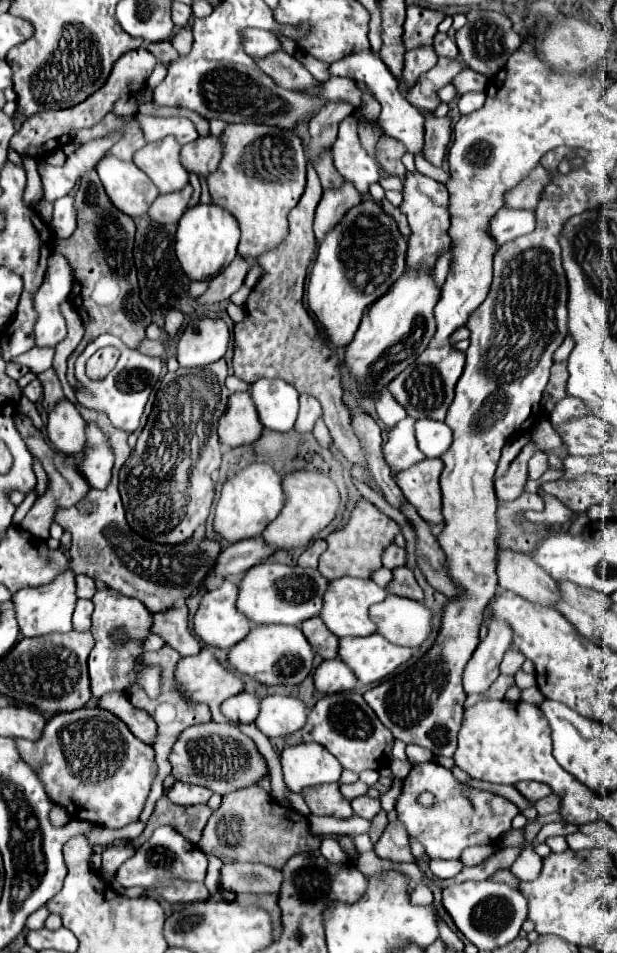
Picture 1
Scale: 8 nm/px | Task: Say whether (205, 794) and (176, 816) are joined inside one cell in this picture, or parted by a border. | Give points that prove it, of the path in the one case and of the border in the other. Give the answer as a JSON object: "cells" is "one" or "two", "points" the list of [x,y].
{"cells":"two","points":[[167,795],[168,799],[172,803],[174,803],[174,805],[191,807],[198,806],[199,804],[208,804]]}

